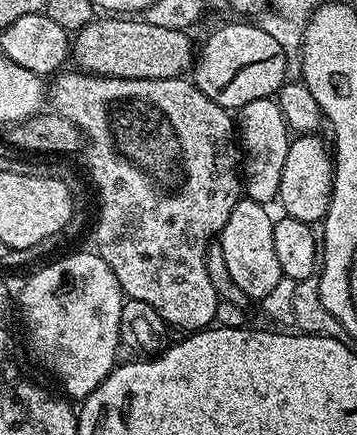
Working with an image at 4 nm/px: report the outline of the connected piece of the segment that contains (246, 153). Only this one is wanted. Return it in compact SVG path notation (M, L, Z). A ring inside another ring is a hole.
M269 97L257 99L238 109L237 141L241 146L241 185L246 196L260 203L274 202L279 196L281 171L285 171L285 155L292 143L278 100Z

